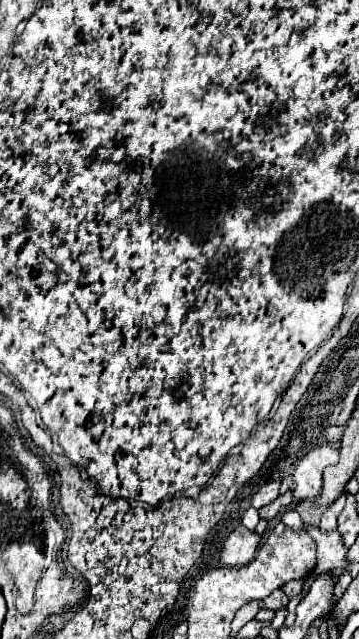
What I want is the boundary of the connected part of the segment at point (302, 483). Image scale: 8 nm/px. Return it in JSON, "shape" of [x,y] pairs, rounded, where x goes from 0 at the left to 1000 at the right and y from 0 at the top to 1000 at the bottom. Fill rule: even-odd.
{"shape":[[[916,693],[905,700],[866,703],[833,721],[833,728],[816,740],[816,775],[822,775],[822,781],[844,784],[844,781],[883,778],[894,768],[894,756],[900,756],[900,734],[911,728],[939,725],[939,718],[944,718],[944,706]]]}

